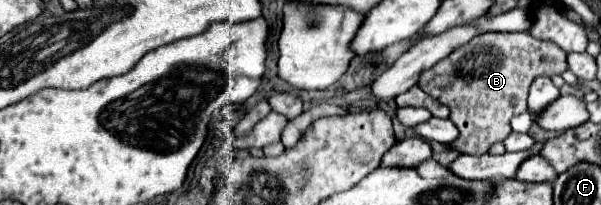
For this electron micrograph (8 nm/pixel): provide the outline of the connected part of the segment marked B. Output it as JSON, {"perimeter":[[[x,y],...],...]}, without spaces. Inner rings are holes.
{"perimeter":[[[522,31],[522,33],[484,33],[484,35],[476,35],[476,39],[464,43],[464,47],[458,47],[456,51],[452,51],[452,55],[444,57],[432,69],[424,71],[424,75],[420,75],[418,85],[422,91],[426,91],[430,97],[434,97],[436,101],[444,103],[450,109],[450,121],[460,131],[458,139],[448,143],[446,147],[454,149],[458,153],[482,155],[490,149],[492,143],[504,141],[506,135],[512,131],[510,119],[514,115],[520,115],[526,111],[526,99],[528,99],[528,89],[530,89],[532,81],[540,75],[544,75],[544,77],[562,75],[566,69],[568,69],[566,67],[566,53],[550,41],[534,39],[528,31]]]}

